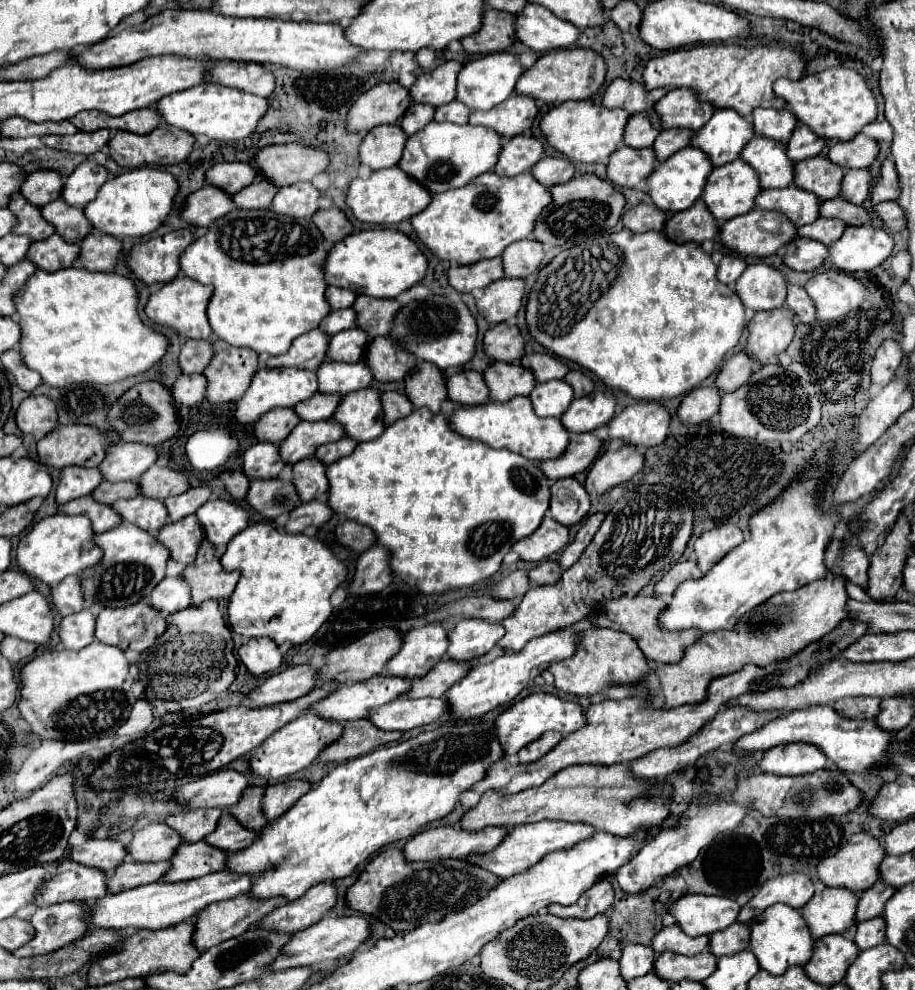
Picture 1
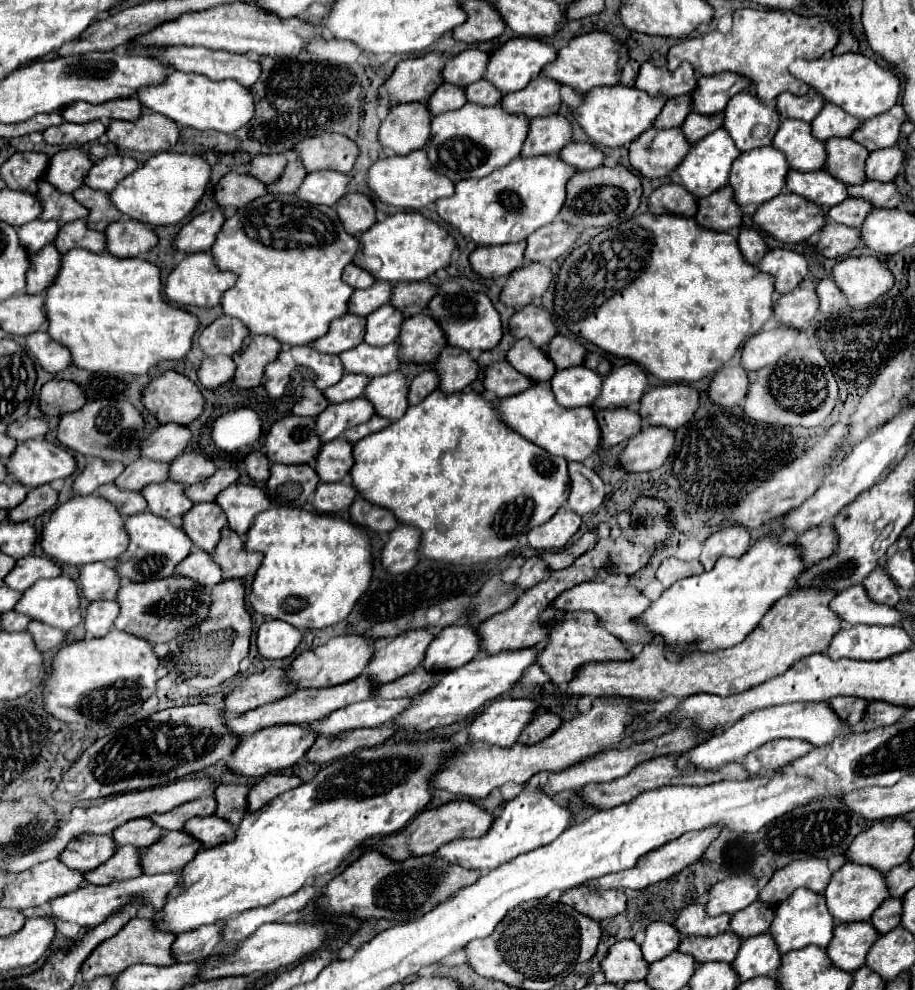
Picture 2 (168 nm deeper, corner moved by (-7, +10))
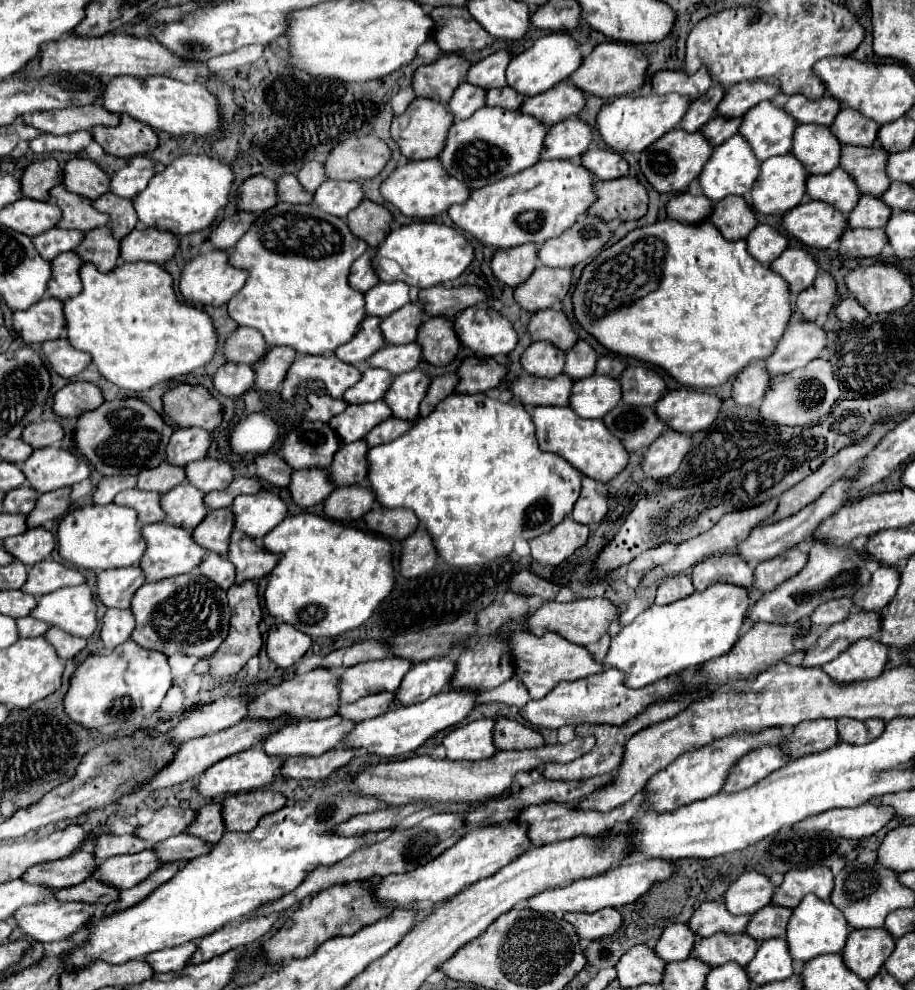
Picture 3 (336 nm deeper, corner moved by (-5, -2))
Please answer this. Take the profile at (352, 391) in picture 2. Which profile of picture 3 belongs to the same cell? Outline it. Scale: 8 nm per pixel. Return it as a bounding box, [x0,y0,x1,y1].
[343,368,391,404]

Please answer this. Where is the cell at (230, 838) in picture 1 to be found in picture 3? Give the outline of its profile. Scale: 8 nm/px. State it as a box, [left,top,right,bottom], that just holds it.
[153,834,209,862]

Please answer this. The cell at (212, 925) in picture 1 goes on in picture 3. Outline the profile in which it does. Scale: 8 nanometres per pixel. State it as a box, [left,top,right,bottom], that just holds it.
[145,944,197,972]

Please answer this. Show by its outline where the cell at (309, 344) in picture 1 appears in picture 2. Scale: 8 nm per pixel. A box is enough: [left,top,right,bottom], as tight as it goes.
[311,314,365,354]

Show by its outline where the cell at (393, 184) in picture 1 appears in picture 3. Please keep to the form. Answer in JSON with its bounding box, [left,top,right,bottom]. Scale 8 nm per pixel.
[381,158,469,218]

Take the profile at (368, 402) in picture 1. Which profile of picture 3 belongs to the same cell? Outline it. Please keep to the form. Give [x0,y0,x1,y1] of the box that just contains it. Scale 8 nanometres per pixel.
[383,370,429,422]

